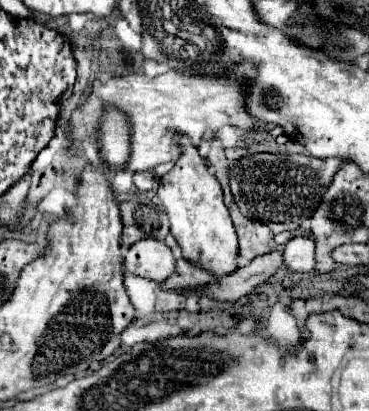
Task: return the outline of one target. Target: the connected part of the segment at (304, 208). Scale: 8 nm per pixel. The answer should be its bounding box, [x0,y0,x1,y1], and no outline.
[230,153,344,233]

